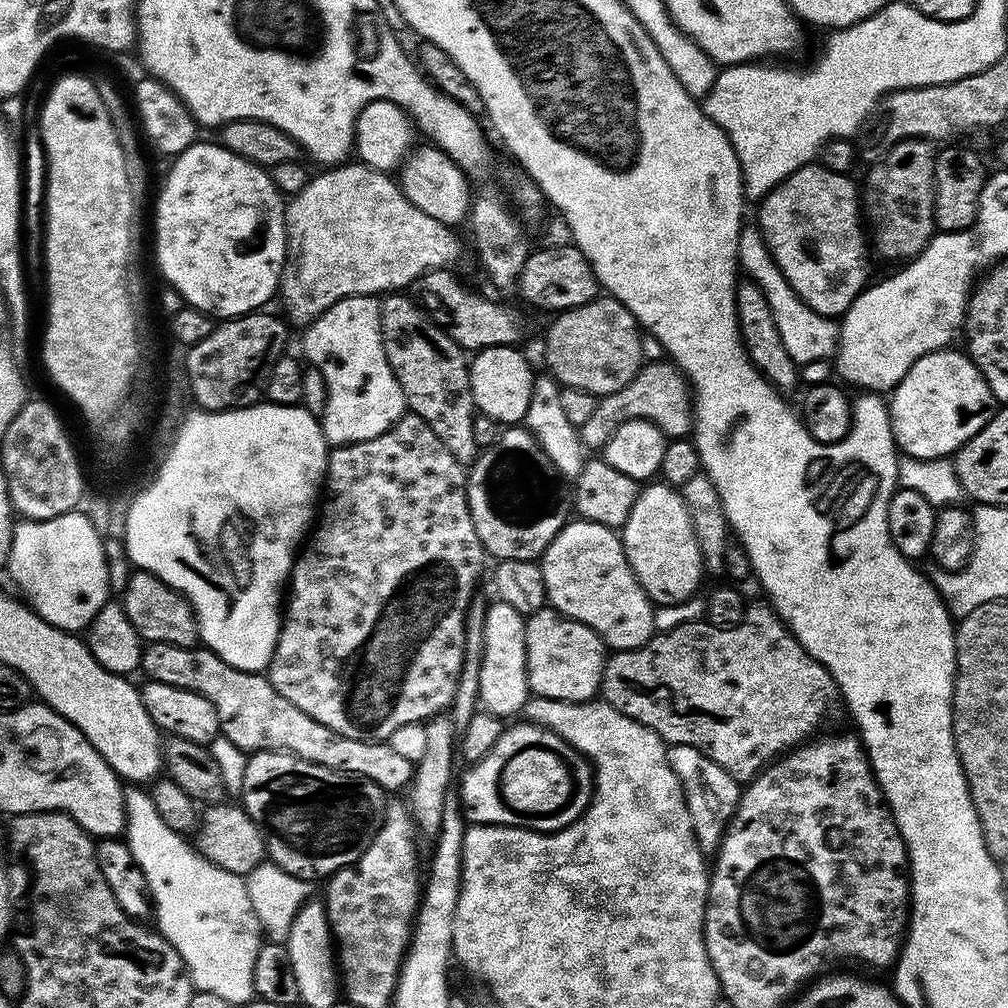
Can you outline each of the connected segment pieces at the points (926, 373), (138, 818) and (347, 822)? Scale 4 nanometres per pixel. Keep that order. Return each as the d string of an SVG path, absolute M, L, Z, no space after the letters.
M949 346L927 352L891 389L888 413L896 447L904 456L924 460L951 457L997 411L998 402L976 363L954 349Z
M125 787L124 809L126 822L123 835L130 846L130 854L134 854L134 862L142 874L146 874L148 892L152 895L154 905L155 927L160 935L172 943L174 950L178 950L182 962L188 967L193 989L218 994L218 998L226 998L229 1006L247 1005L254 996L254 958L258 958L262 933L254 906L250 906L245 877L235 876L210 863L189 841L188 844L184 841L187 839L181 833L170 830L170 826L162 822L158 810L154 810L151 795L143 787Z
M289 752L251 753L238 796L260 827L267 859L286 874L309 882L323 881L353 864L374 842L386 807L386 794L374 782L318 766Z

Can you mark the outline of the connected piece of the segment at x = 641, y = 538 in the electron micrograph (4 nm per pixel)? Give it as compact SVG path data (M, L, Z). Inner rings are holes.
M652 482L641 487L634 510L630 510L630 518L626 518L624 523L622 539L630 570L638 578L642 590L652 599L653 605L681 604L701 591L700 575L706 572L704 559L698 550L698 538L694 538L694 526L690 522L684 499L671 484Z

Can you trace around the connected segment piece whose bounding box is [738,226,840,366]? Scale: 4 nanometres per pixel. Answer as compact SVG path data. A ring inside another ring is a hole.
M741 227L740 229L740 255L738 257L739 267L747 279L752 280L766 294L766 302L770 302L770 311L774 314L774 323L778 325L778 335L782 338L790 358L798 366L804 364L816 364L819 360L835 357L837 348L840 347L840 326L831 316L818 314L806 302L802 302L800 295L786 282L780 268L774 262L770 250L764 241L764 235L760 233L759 227Z

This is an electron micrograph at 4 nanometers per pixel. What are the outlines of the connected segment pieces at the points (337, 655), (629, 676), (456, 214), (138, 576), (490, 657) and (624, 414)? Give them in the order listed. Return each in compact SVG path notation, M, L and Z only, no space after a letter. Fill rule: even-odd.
M406 414L394 422L394 426L378 434L378 438L333 447L328 453L326 495L318 512L318 523L311 529L292 565L290 583L286 588L286 615L280 625L272 660L266 669L268 681L274 690L278 690L278 694L282 694L282 698L286 698L286 702L294 702L302 714L310 714L314 722L322 722L322 726L330 726L330 730L346 734L346 738L386 742L390 734L401 726L423 725L433 716L441 715L451 709L458 678L462 674L466 642L464 619L472 597L477 595L476 583L480 580L484 560L486 553L470 518L465 465L460 464L458 458L446 450L446 446L442 446L438 434L434 434L434 430L430 430L422 418Z
M767 602L749 603L744 610L744 621L729 628L719 628L709 624L705 619L686 621L684 624L676 625L673 629L668 629L665 632L657 631L640 648L613 651L604 662L599 695L602 697L603 703L614 706L614 710L626 714L626 718L634 718L634 722L657 732L665 745L681 744L702 750L702 754L706 754L706 758L718 762L718 766L722 766L722 770L726 770L726 774L730 774L730 778L734 778L737 782L751 782L773 760L813 739L821 731L820 723L823 722L824 715L835 706L836 700L838 704L836 679L829 674L828 667L814 659L802 647L798 638L792 636L792 631L784 625L779 614Z
M435 146L417 147L409 151L405 161L398 169L398 183L422 214L430 214L439 224L457 226L469 219L474 192L468 189L469 177L444 151ZM417 151L417 152L416 152ZM400 175L400 176L399 176ZM468 179L468 180L467 180Z
M133 571L133 576L124 584L122 605L126 618L133 624L141 641L157 644L166 642L183 648L194 648L198 644L196 614L192 605L181 593L175 592L169 584L163 584L149 572Z
M497 599L489 603L486 614L484 653L480 671L480 704L487 711L501 718L509 718L517 712L523 713L524 705L530 699L528 667L526 666L526 618Z
M661 358L651 364L645 362L640 365L638 374L622 386L622 390L614 390L614 394L599 397L594 406L594 415L587 422L582 422L578 429L580 441L585 449L602 450L606 442L610 442L610 434L622 426L622 422L631 420L649 420L662 430L665 437L684 438L692 431L692 394L690 385L684 378L684 373L675 364Z

